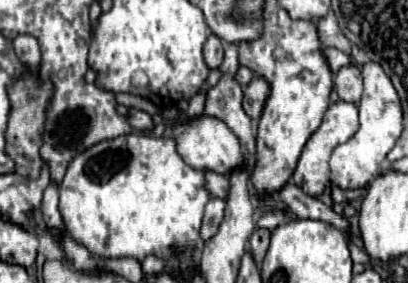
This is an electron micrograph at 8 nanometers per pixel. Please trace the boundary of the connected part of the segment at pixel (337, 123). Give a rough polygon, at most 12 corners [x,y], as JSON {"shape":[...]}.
{"shape":[[330,104],[302,150],[294,184],[320,196],[328,158],[358,130],[358,106]]}

